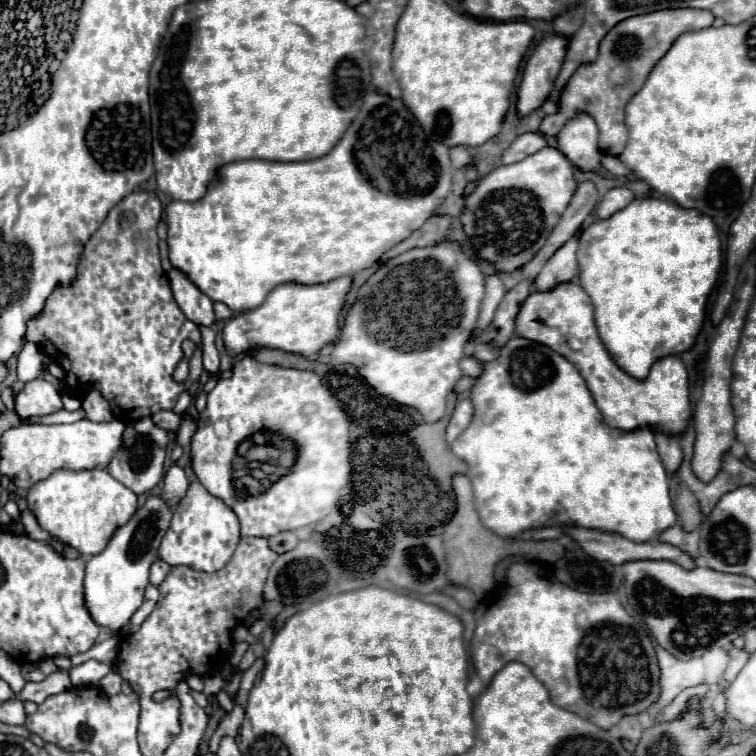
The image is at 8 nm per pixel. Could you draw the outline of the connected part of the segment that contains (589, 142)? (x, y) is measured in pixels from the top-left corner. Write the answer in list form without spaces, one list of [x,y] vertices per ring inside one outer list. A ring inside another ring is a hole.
[[[581,113],[573,117],[557,135],[559,151],[581,171],[599,171],[603,153],[597,147],[597,125]]]

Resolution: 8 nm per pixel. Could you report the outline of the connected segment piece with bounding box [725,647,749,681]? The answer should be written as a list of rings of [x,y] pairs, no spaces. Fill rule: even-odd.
[[[733,647],[733,649],[729,651],[729,667],[727,667],[727,671],[725,671],[725,679],[727,679],[727,681],[733,681],[735,675],[737,675],[737,673],[743,669],[743,665],[747,663],[747,659],[749,659],[749,653],[747,653],[745,649]]]

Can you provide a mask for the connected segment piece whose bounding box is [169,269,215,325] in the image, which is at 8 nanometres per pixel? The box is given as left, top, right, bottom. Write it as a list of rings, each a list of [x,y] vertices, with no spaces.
[[[171,269],[169,283],[175,301],[187,319],[191,319],[197,325],[211,325],[215,321],[213,301],[207,295],[203,295],[181,271]]]

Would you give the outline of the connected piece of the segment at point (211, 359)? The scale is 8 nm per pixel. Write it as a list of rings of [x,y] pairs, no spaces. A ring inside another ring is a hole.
[[[201,327],[201,335],[203,335],[203,369],[211,377],[217,377],[217,373],[219,373],[219,351],[215,347],[215,333],[211,327]]]

